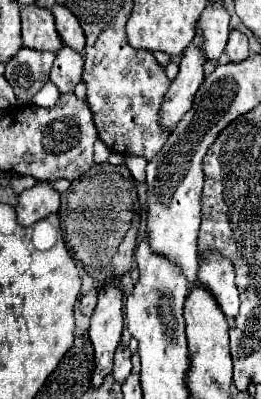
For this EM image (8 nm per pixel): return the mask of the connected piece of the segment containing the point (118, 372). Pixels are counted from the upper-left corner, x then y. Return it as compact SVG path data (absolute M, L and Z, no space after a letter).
M119 342L117 352L115 352L113 376L117 378L117 382L123 382L129 372L131 372L131 352L129 352L129 348L127 348L125 342Z

